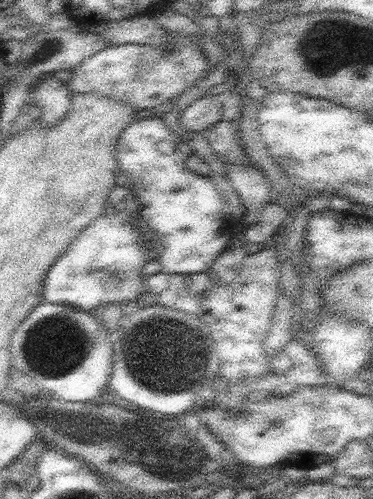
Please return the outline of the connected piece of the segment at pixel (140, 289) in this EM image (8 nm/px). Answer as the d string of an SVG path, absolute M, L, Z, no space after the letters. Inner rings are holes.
M107 207L90 226L78 233L48 270L42 301L70 305L89 314L102 305L136 302L136 297L146 291L146 276L141 275L140 270L152 258L152 253L146 248L149 245L146 245L138 227L129 223L132 212Z

